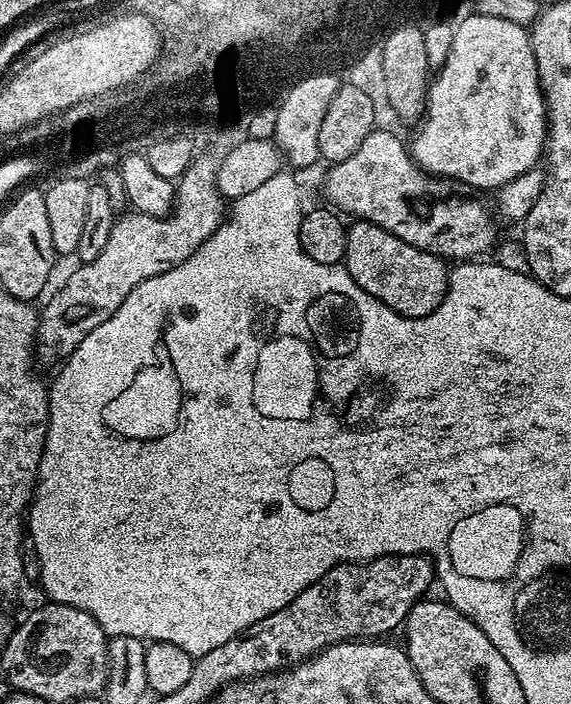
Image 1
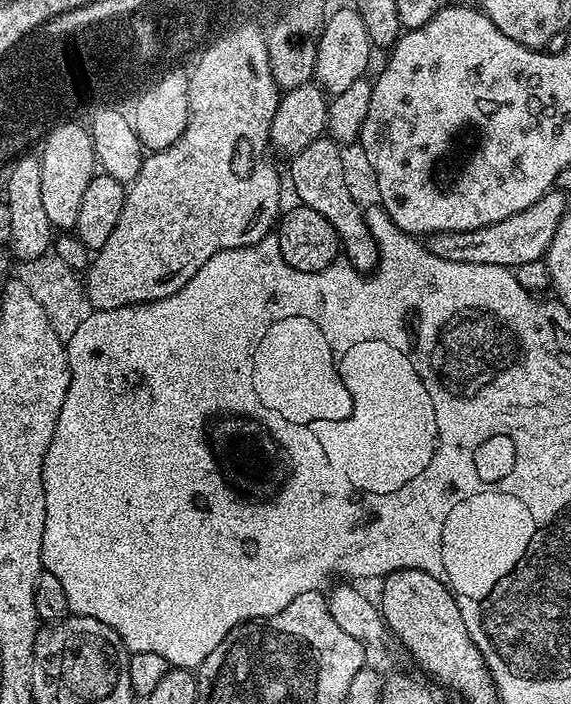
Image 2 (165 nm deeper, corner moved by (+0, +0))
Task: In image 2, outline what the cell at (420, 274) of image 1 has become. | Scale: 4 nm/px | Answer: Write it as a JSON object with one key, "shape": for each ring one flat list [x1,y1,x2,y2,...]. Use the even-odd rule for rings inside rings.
{"shape":[[328,134,320,136,310,146,291,157,292,188,303,207,318,210,330,226,340,236,343,255,347,263,358,272,365,274,375,273,380,263,380,245,377,244,373,229,368,229,364,221,365,209,354,202,350,191,346,188,346,178,343,177,343,164,340,157,341,145,336,143]]}

